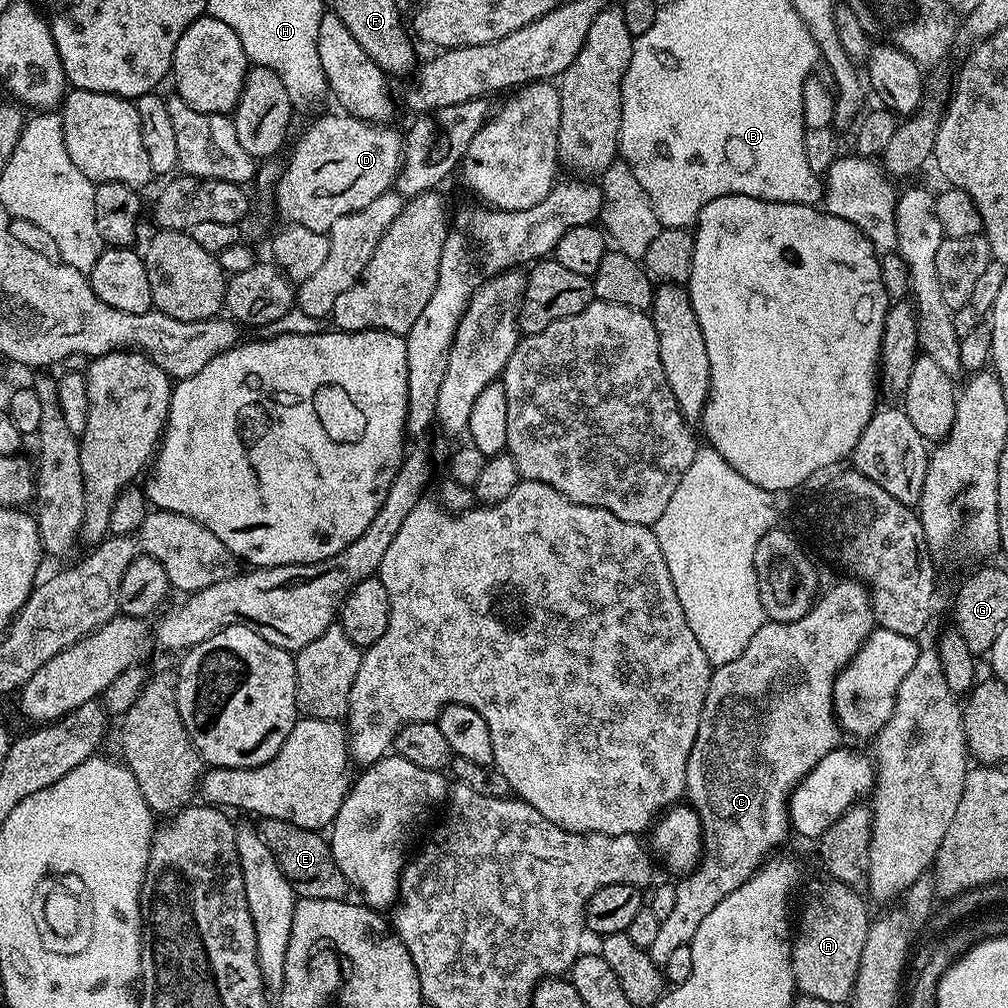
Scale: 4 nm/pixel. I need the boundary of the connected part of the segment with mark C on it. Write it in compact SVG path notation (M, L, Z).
M855 578L843 579L838 581L825 596L823 593L802 618L789 624L766 622L758 630L758 634L754 634L754 638L750 638L746 650L742 650L742 654L738 654L738 658L734 658L734 662L726 662L713 671L710 678L710 690L706 690L706 706L702 706L702 722L698 722L698 738L694 738L694 746L690 750L690 758L686 766L686 786L684 787L687 803L697 812L697 816L701 820L703 852L700 855L699 864L681 879L684 881L679 881L676 884L674 911L658 926L658 935L656 935L654 946L650 949L652 961L658 966L663 966L668 955L674 950L678 950L678 946L691 945L694 934L698 934L698 926L702 926L702 921L706 919L706 914L710 914L710 910L714 910L714 906L718 906L718 902L722 902L722 898L726 898L726 894L734 894L734 890L738 890L738 886L742 886L742 882L750 879L759 870L760 865L779 849L776 847L787 838L788 834L790 835L788 804L796 785L814 770L826 754L841 747L842 729L839 720L836 719L836 707L832 705L836 678L840 671L852 661L852 657L860 649L860 645L867 640L868 635L877 627L876 615L872 609L872 597L868 589Z

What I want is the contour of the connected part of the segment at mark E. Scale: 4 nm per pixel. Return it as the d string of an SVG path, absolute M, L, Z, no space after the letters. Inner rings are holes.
M264 820L258 831L261 838L270 846L270 854L282 866L282 874L296 891L297 897L305 900L343 900L350 892L350 885L346 874L338 870L338 862L332 857L332 845L324 840L315 828L294 826L290 822L281 820Z

